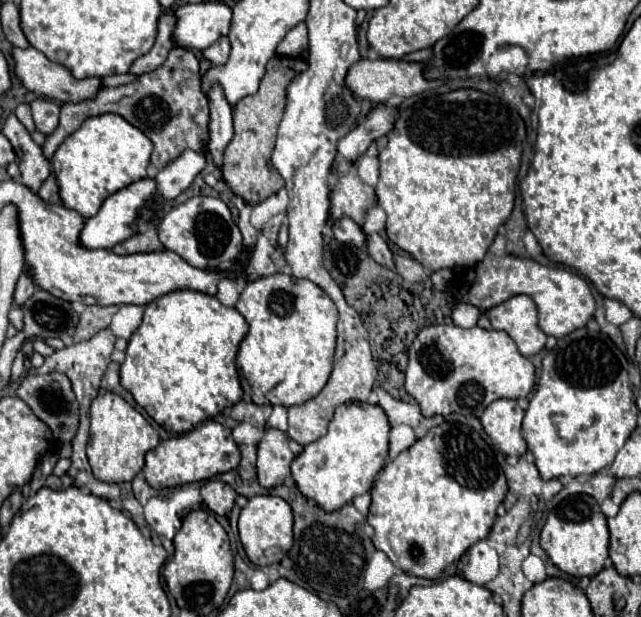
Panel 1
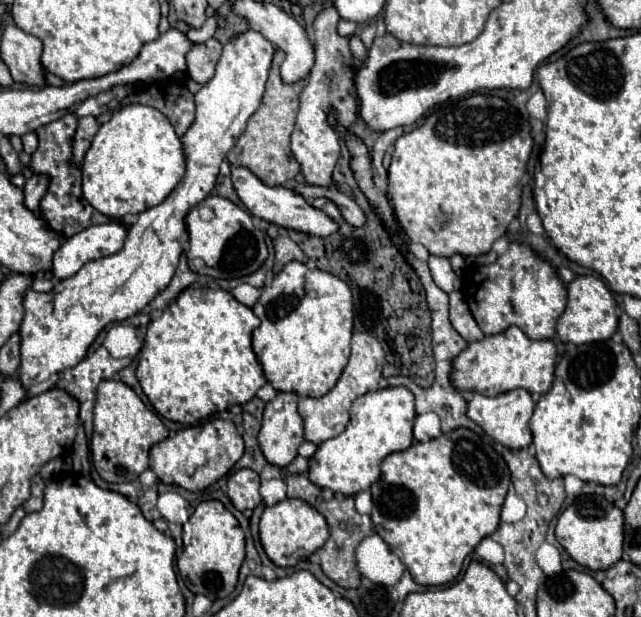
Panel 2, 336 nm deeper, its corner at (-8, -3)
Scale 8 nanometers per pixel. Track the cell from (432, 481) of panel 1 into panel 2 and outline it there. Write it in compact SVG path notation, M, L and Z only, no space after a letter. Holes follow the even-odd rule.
M456 429L426 443L412 443L406 451L390 453L380 463L380 469L380 485L388 489L374 489L372 485L372 521L376 533L400 555L400 561L416 583L436 587L454 581L466 555L500 525L500 507L510 485L510 471L504 459L474 431Z

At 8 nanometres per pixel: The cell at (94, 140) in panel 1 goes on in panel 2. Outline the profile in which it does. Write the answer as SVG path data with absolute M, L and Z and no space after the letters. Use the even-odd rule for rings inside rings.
M130 103L120 107L108 123L102 123L92 147L88 149L82 165L82 191L86 201L108 217L126 217L126 215L140 215L142 211L160 205L172 189L178 185L178 181L186 173L186 155L182 149L182 141L176 135L172 123L164 113L160 113L154 107L146 107L140 103Z

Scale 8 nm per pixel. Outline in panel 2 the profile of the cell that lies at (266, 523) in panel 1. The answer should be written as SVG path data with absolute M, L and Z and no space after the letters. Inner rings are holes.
M284 499L272 507L266 507L260 519L260 541L268 555L268 559L278 567L290 567L296 565L308 555L312 555L316 549L320 549L328 539L328 523L324 515L320 515L310 503L302 499Z

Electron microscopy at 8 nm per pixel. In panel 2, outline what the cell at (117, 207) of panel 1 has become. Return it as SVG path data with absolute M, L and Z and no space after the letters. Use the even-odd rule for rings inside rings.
M106 223L106 225L92 225L68 239L62 241L58 251L52 257L52 277L54 279L68 279L78 273L84 263L114 255L124 247L126 229L122 223Z

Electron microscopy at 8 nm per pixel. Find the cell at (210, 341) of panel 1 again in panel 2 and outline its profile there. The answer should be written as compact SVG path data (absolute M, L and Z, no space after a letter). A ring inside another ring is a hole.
M188 287L188 289L184 289L184 291L168 305L168 309L162 313L162 317L152 319L150 325L147 326L144 347L142 347L140 359L138 359L136 377L138 377L138 381L140 381L142 391L146 393L148 401L154 405L154 409L156 409L162 417L166 417L166 419L170 419L170 421L184 423L184 425L194 425L194 423L198 423L198 421L202 421L202 419L206 419L206 417L212 417L212 415L223 412L232 405L242 405L242 403L250 401L250 399L256 395L256 391L266 383L262 365L258 363L258 357L256 357L256 353L254 353L254 349L252 349L252 331L254 331L254 327L258 327L258 325L260 325L260 319L252 313L252 309L246 307L246 305L242 305L242 303L238 303L238 301L236 301L228 291L224 291L224 289L216 289L216 291L212 291L212 289L208 289L208 287Z

